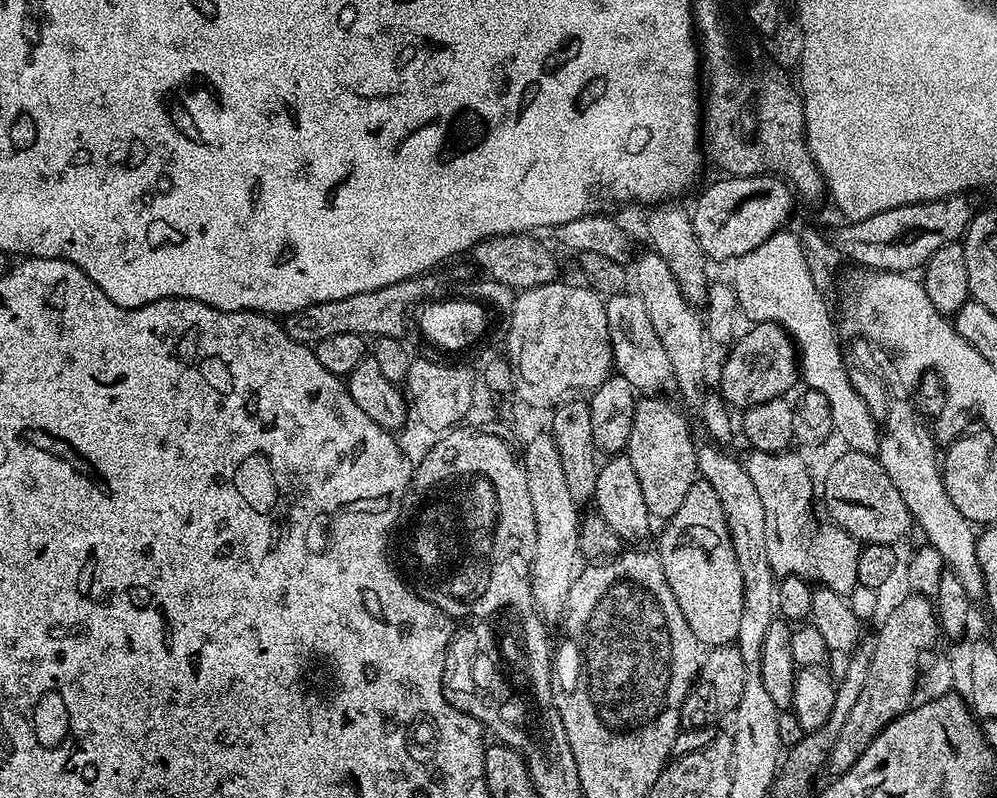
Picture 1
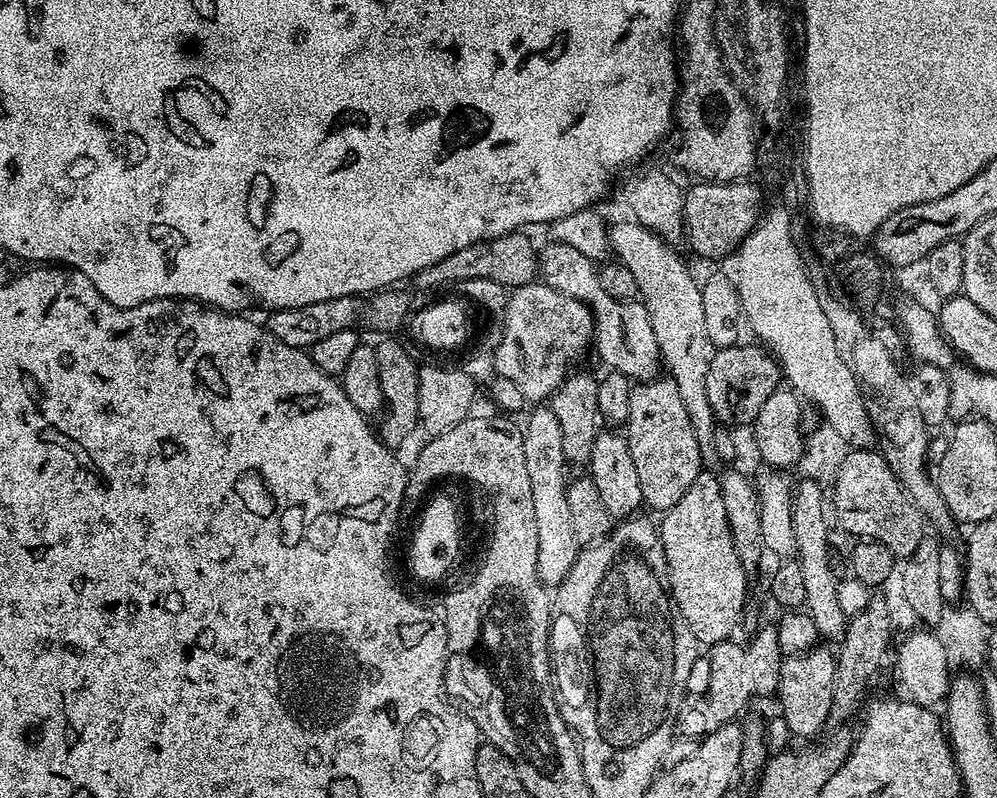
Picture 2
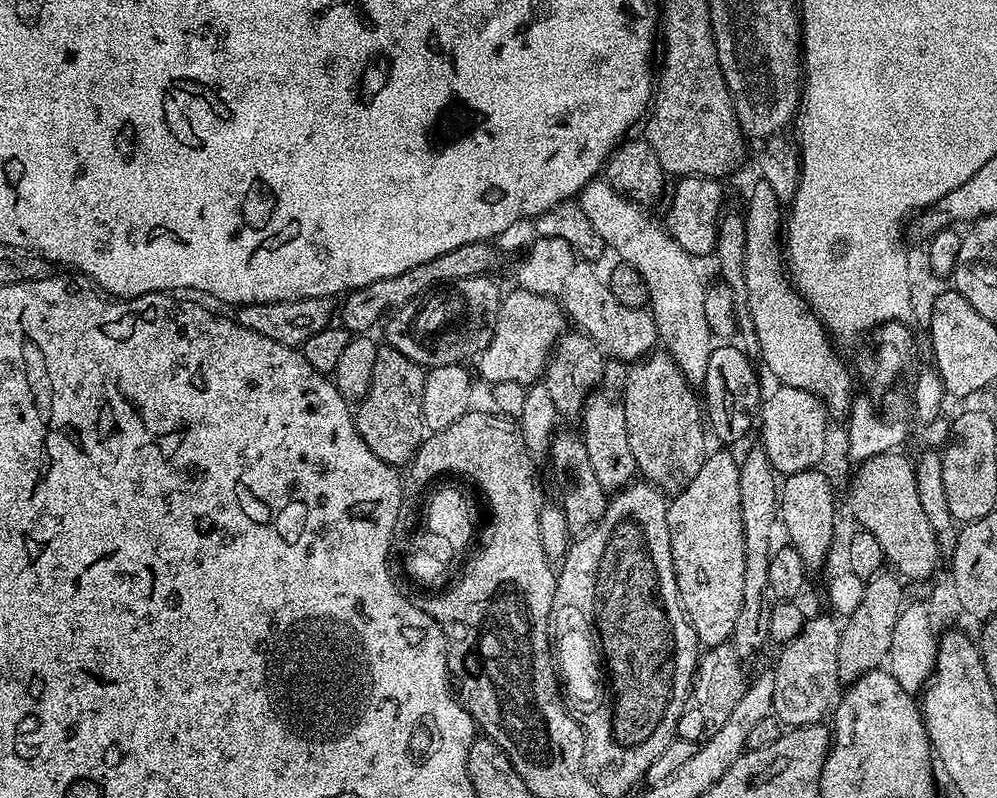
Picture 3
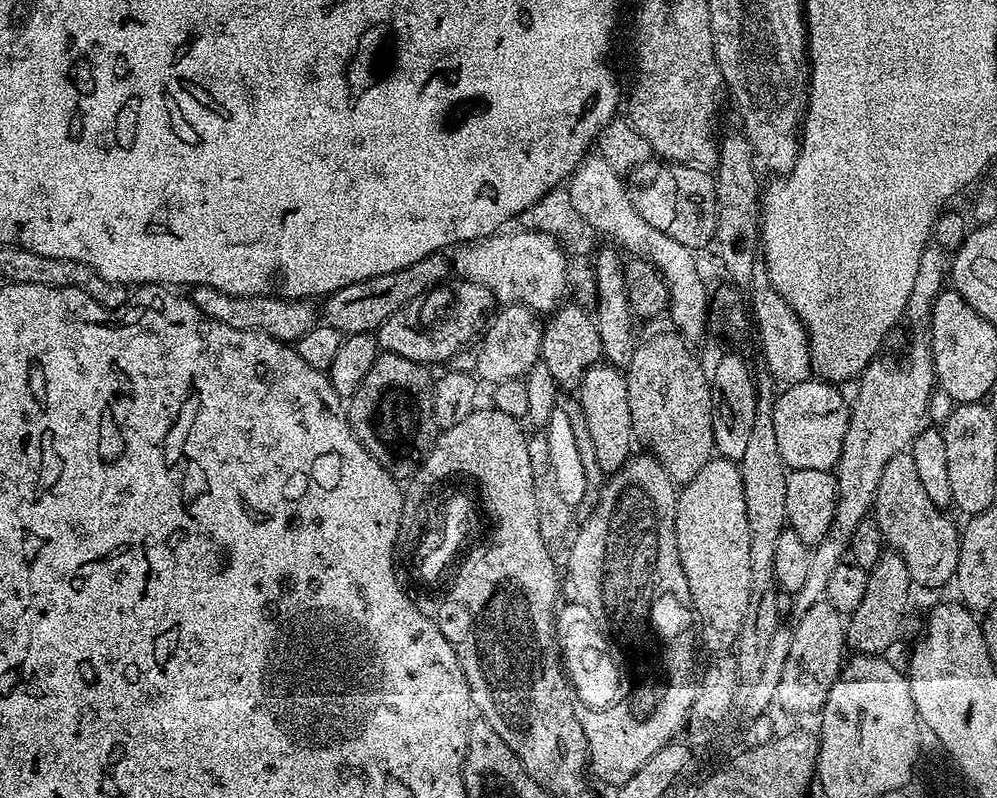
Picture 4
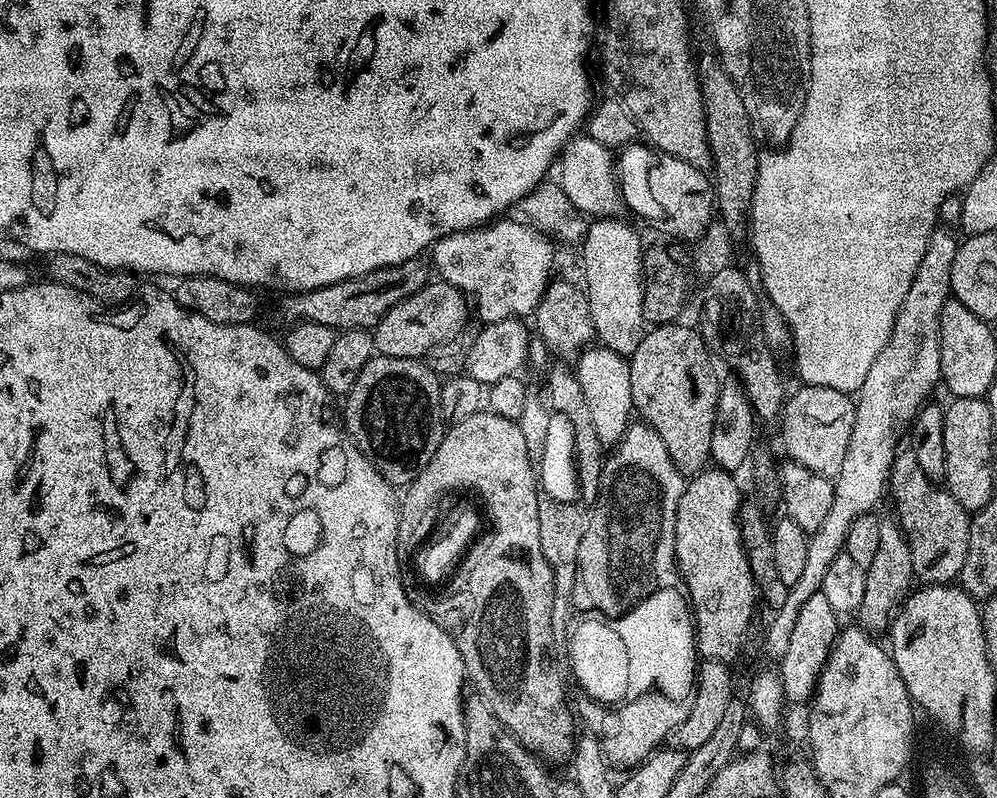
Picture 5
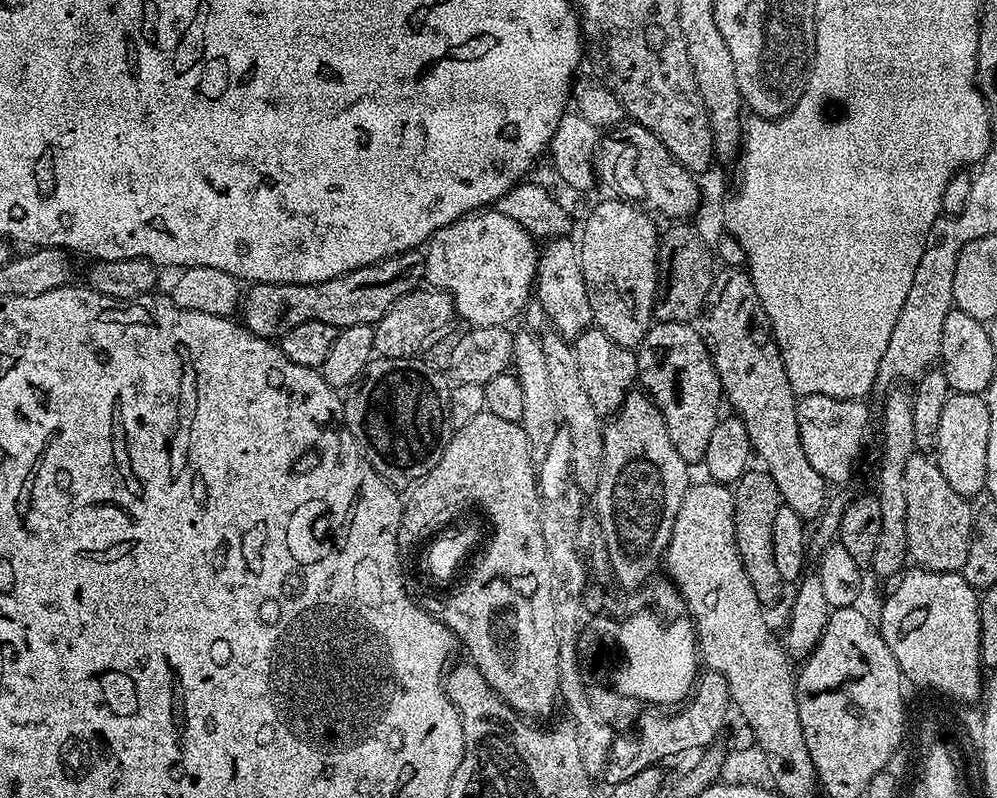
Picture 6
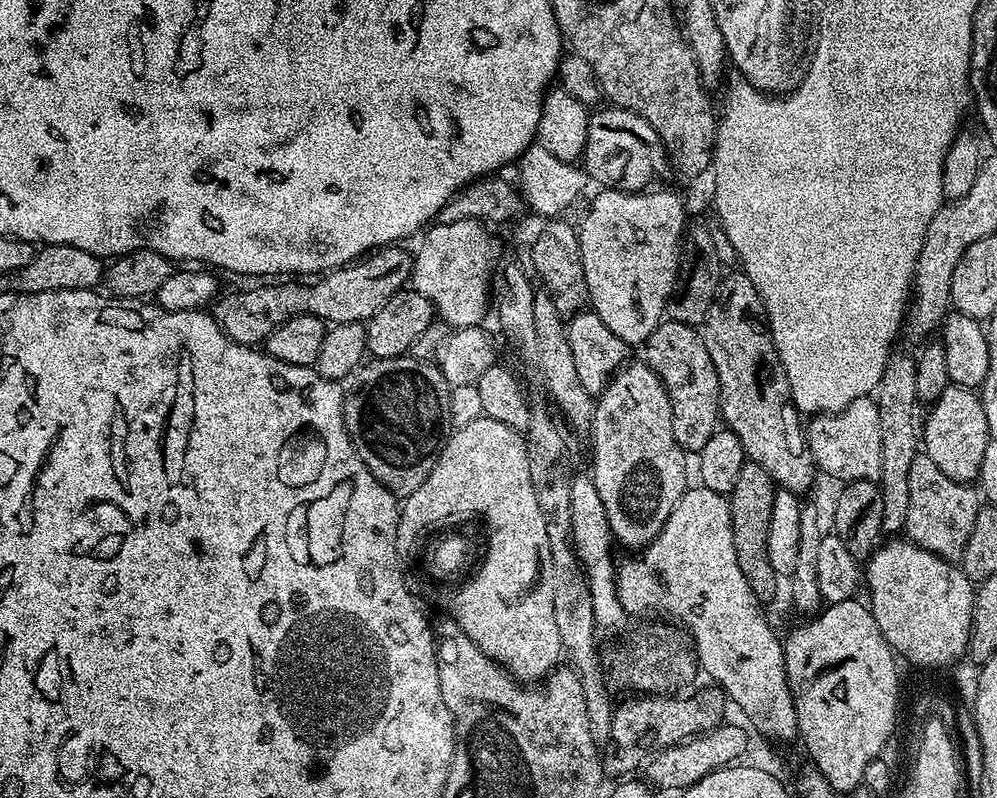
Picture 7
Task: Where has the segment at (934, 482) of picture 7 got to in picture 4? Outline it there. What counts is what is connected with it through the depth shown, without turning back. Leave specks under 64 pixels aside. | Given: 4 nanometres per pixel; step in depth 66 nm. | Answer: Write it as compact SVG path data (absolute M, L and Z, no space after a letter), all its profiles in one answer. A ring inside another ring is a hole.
M911 451L894 454L894 458L886 462L886 470L882 470L882 478L878 482L874 519L887 547L906 562L906 570L910 570L910 578L917 589L940 588L955 577L961 529L958 524L956 528L955 522L947 515L949 513L936 508L926 494Z

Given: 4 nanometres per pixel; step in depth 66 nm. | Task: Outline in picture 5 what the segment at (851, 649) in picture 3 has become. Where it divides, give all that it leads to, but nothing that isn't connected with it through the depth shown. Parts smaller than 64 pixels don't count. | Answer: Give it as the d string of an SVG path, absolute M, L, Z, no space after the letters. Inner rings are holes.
M881 519L881 532L878 534L878 546L874 550L874 558L870 561L870 566L864 570L866 574L866 594L862 594L862 606L858 613L859 627L869 633L877 634L889 627L892 617L896 615L901 604L913 591L914 562L912 561L912 551L908 545L908 539L904 537L899 523L895 519Z

